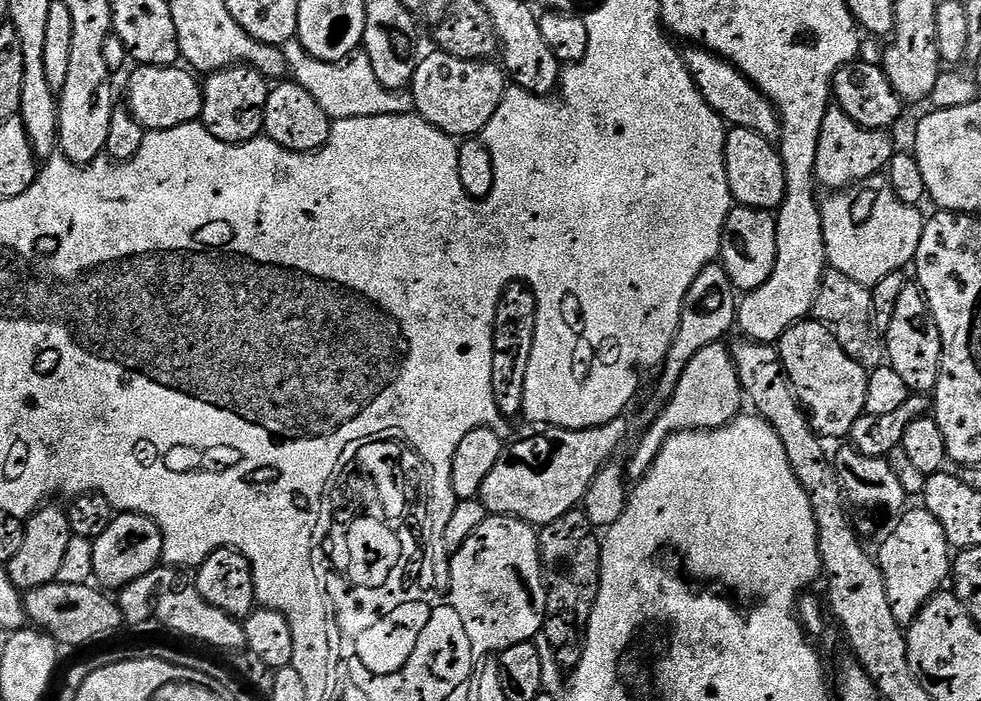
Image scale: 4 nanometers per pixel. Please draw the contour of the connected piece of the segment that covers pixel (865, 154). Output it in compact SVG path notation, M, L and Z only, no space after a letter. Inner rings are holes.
M829 107L820 123L820 141L818 142L818 158L816 159L816 179L828 190L837 186L851 186L859 180L881 175L892 161L894 147L887 131L875 132L869 128L858 126L854 118L850 118L840 108Z

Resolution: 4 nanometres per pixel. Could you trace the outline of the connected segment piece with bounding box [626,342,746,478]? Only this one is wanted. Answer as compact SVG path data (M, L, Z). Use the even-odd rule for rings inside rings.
M717 342L698 350L694 358L690 358L690 366L682 370L682 378L678 378L678 386L674 394L663 405L660 417L648 428L648 433L640 440L636 453L626 460L626 472L629 477L645 476L662 450L666 438L675 432L687 432L689 428L720 428L730 424L741 415L740 403L745 403L744 391L740 388L736 367L729 349ZM724 347L724 348L723 348Z

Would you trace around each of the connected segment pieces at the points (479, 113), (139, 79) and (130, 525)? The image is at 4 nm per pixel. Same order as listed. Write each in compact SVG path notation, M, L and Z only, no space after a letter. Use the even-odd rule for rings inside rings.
M432 50L429 56L427 53L414 70L410 85L415 111L453 138L472 138L483 133L506 91L506 73L499 63L492 63L496 62L454 58L439 50Z
M136 66L133 69L132 77L128 80L126 106L145 130L161 132L183 124L194 124L200 120L204 90L201 81L196 81L197 77L187 67Z
M121 512L113 515L110 526L106 526L104 533L91 543L92 575L97 581L100 579L99 583L108 590L125 588L130 582L142 578L142 574L150 574L150 570L161 567L164 559L162 530L158 530L153 520L137 512Z

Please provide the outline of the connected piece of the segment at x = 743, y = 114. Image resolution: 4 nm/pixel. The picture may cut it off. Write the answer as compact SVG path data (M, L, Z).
M688 46L682 52L684 65L704 100L729 125L752 128L759 136L775 141L780 135L780 117L767 100L739 70L717 52L703 46Z

